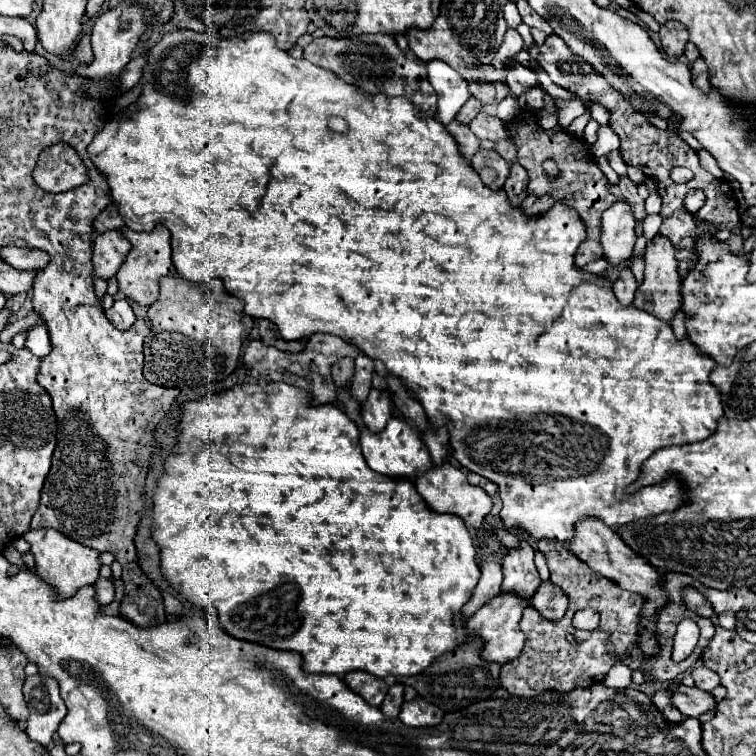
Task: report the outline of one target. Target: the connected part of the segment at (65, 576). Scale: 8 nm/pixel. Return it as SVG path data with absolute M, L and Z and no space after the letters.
M42 528L42 530L28 530L24 534L24 540L30 544L30 552L34 554L36 560L36 574L46 580L48 584L52 584L62 598L70 598L78 588L94 584L100 576L100 552L90 550L88 546L82 546L78 542L74 542L72 538L66 538L62 532L58 530L50 530L50 528Z

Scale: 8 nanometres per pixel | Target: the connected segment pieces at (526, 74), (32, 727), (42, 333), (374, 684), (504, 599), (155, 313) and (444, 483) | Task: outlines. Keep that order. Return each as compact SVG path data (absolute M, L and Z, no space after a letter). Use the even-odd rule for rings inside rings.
M510 60L506 70L508 70L506 82L508 82L508 86L516 92L516 96L520 96L520 94L522 94L524 90L528 90L530 86L536 86L536 84L538 84L534 72L532 72L530 68L518 64L516 60Z
M28 676L24 684L24 696L30 708L26 720L26 734L30 740L48 746L62 718L66 716L64 700L58 692L58 682L46 676Z
M34 324L26 330L24 348L28 348L38 358L42 358L50 352L50 338L48 338L48 330L44 324Z
M364 670L348 672L344 682L372 706L380 706L382 700L386 698L388 682L382 678L374 678L372 674L366 674Z
M500 592L498 596L494 596L490 602L486 602L486 606L482 606L476 614L472 614L472 618L468 620L468 630L484 640L484 652L482 656L486 660L492 662L508 662L512 658L516 658L524 646L524 634L520 630L520 618L522 612L530 606L528 598L518 598L518 594L506 594Z
M182 276L160 278L160 296L148 308L148 318L152 332L148 336L150 344L144 344L144 378L158 386L178 386L182 392L192 390L190 400L208 396L208 390L214 382L220 382L234 372L242 344L254 326L254 320L244 312L244 302L226 294L224 282L220 278L204 284L192 284Z
M444 462L440 466L430 466L428 470L420 472L414 478L416 490L418 494L428 502L428 506L436 512L450 512L450 514L458 514L468 526L480 526L484 522L484 518L490 514L492 510L492 498L478 486L472 486L466 478L466 474L452 466L450 462Z

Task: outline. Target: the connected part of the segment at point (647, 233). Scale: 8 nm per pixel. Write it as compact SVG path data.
M660 214L648 216L648 218L644 220L644 238L646 238L646 240L654 238L656 232L658 232L658 228L660 228L660 224L662 224L662 216L660 216Z

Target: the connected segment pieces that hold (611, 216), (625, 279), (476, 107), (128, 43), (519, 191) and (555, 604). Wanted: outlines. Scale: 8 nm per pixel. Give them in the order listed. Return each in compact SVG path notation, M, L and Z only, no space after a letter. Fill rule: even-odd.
M616 200L602 214L602 248L610 264L628 260L636 244L636 218L628 200Z
M622 268L620 274L618 274L618 278L616 278L616 282L614 282L614 294L616 294L616 298L618 298L624 306L628 306L628 304L632 304L632 300L634 300L636 288L638 288L638 282L636 282L632 270L630 270L630 268Z
M470 98L470 100L460 108L460 112L456 114L456 118L458 118L462 124L470 124L470 120L480 112L480 108L482 108L482 102L480 102L478 98Z
M120 4L114 10L108 10L106 14L98 16L94 22L92 30L92 50L94 50L94 60L86 66L79 66L75 74L92 78L92 80L106 80L106 82L116 82L126 68L126 64L132 58L132 52L140 40L140 34L144 32L146 22L142 16L142 8L138 4Z
M514 162L510 166L510 176L508 176L506 184L504 184L504 190L506 190L512 204L520 206L524 202L526 186L528 186L528 172L518 162Z
M544 580L538 590L534 592L532 598L532 606L550 620L560 620L568 608L568 598L564 594L564 590L560 590L558 586L552 586L550 580Z

